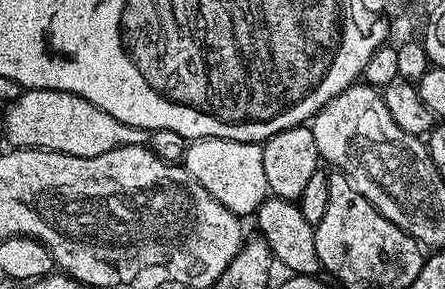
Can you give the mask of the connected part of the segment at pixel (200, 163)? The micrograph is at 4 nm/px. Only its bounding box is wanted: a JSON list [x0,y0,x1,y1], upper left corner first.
[183,137,270,219]

